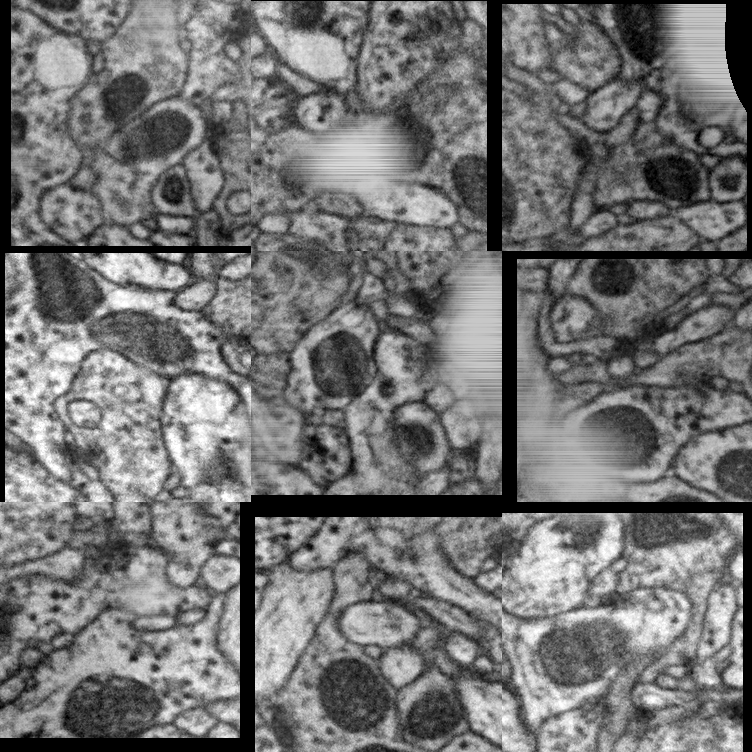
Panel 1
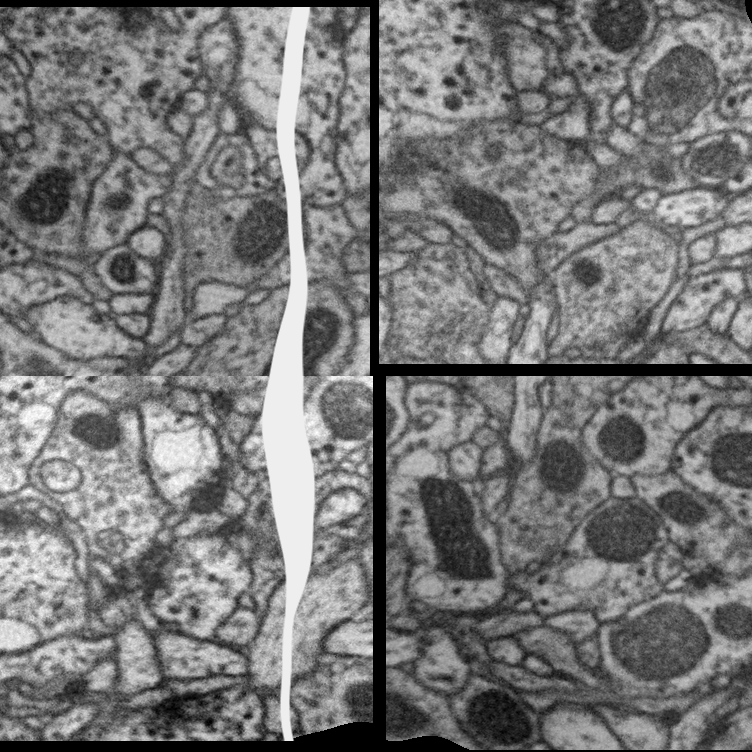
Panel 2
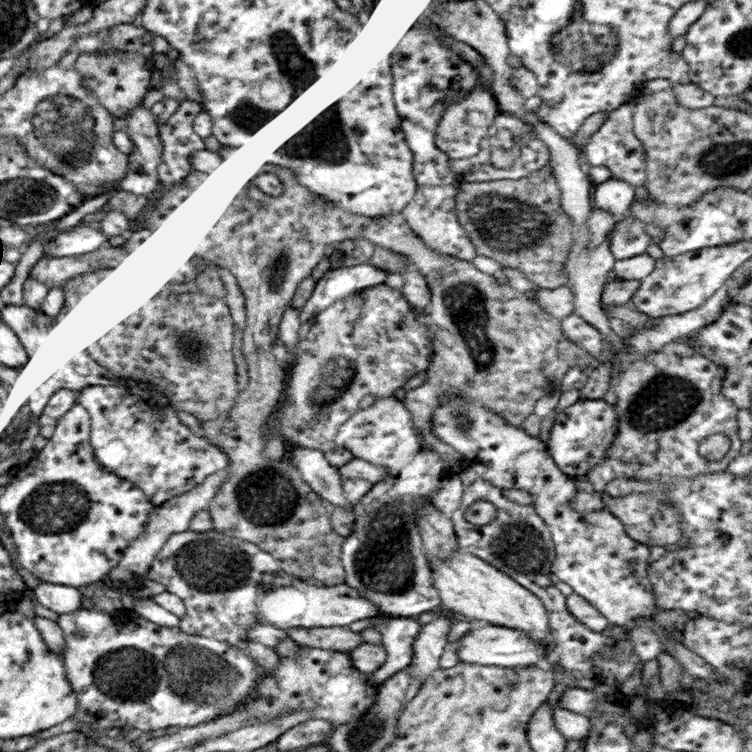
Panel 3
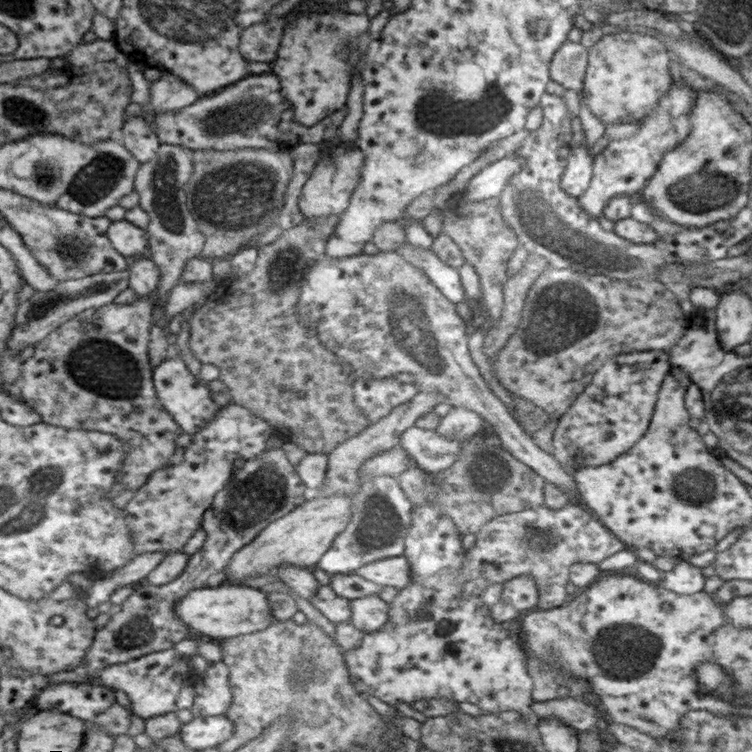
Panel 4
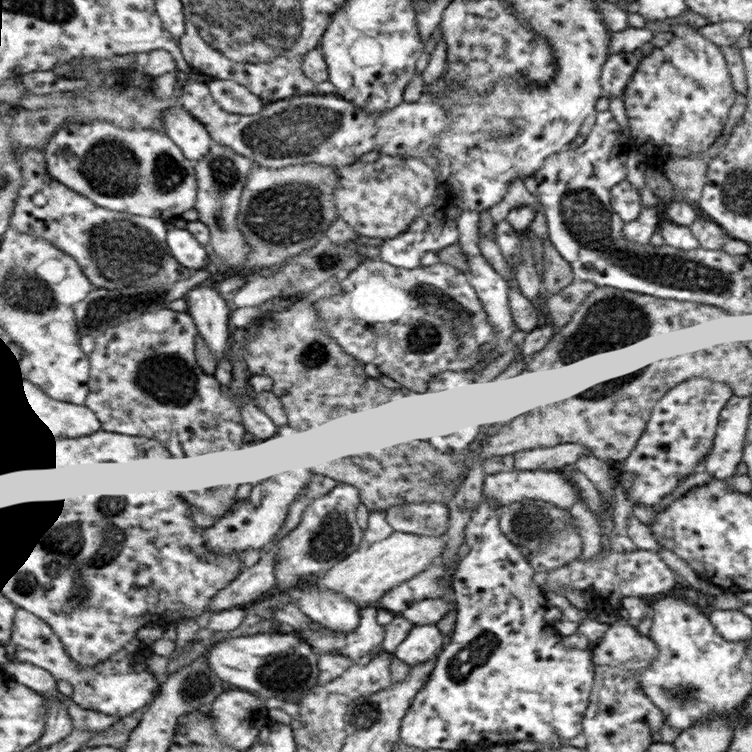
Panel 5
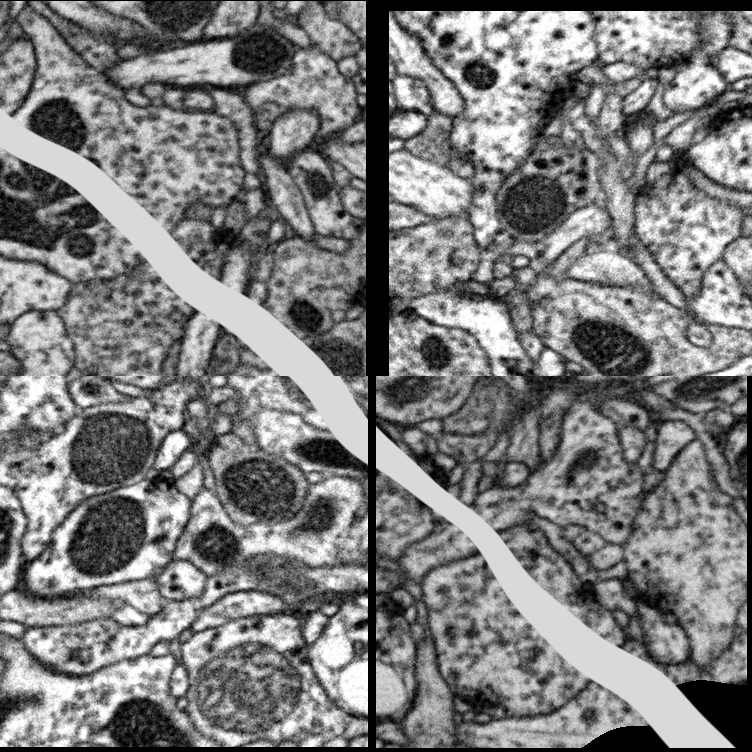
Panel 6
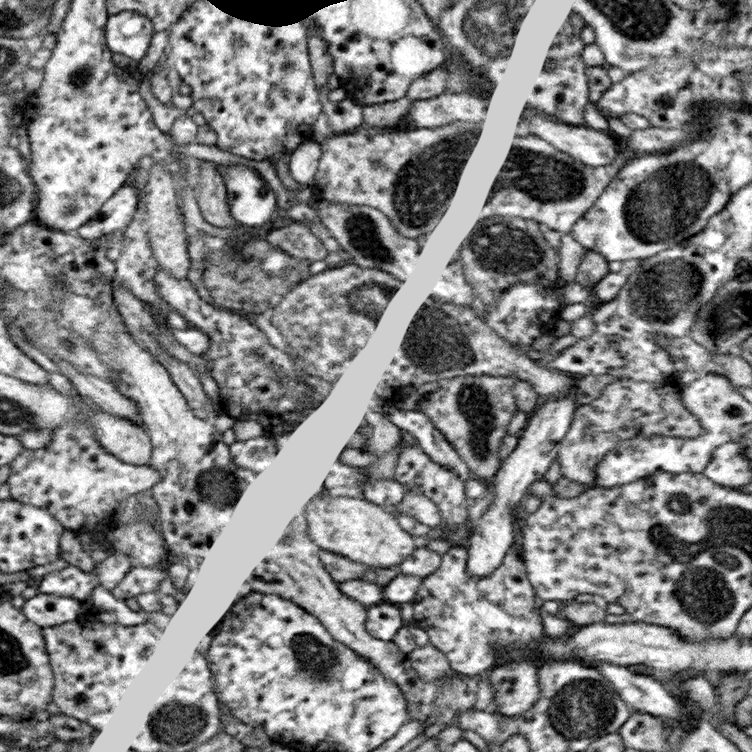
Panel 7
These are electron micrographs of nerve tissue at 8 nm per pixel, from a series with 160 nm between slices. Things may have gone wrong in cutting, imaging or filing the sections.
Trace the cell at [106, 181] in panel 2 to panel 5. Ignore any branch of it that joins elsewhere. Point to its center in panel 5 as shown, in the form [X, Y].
[234, 99]

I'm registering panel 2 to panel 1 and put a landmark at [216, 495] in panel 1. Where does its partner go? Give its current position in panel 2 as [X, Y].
[194, 539]

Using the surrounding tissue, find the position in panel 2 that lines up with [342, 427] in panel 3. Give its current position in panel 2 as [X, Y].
[488, 412]

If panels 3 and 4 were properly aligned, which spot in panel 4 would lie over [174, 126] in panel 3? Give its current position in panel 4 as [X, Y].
[559, 117]

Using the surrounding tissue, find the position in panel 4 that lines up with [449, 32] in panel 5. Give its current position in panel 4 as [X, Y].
[396, 21]

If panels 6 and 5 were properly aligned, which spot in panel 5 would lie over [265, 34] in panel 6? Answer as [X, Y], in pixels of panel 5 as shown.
[287, 688]

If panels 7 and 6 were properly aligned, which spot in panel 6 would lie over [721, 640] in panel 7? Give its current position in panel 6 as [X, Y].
[41, 83]

